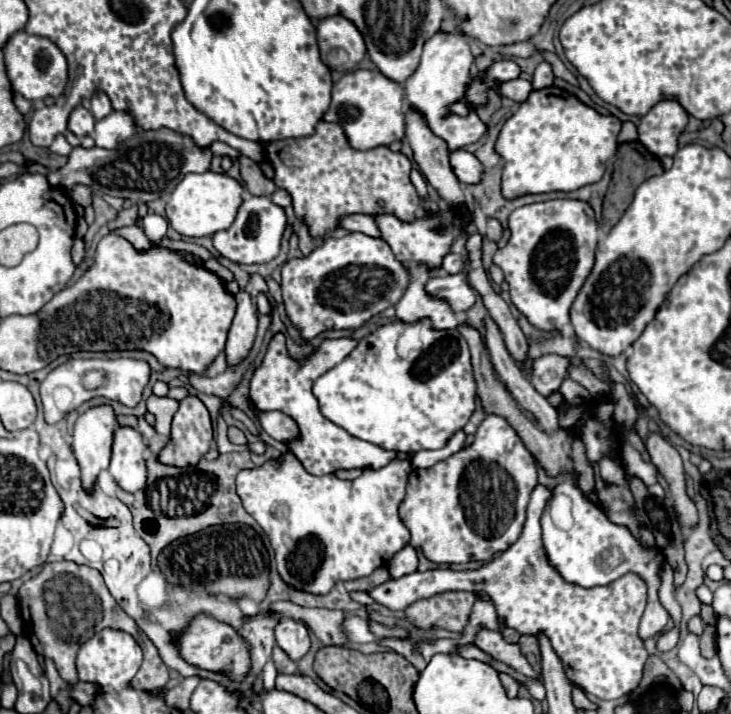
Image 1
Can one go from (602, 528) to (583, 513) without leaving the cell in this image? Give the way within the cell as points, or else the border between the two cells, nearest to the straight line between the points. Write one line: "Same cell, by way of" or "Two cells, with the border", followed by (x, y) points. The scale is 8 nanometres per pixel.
Same cell, by way of (592, 521)

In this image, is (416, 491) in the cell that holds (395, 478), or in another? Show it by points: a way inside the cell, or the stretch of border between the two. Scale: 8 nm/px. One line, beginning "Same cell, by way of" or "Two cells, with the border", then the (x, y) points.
Two cells, with the border (409, 544), (411, 533), (400, 517), (399, 506), (405, 499), (408, 479), (413, 468)

